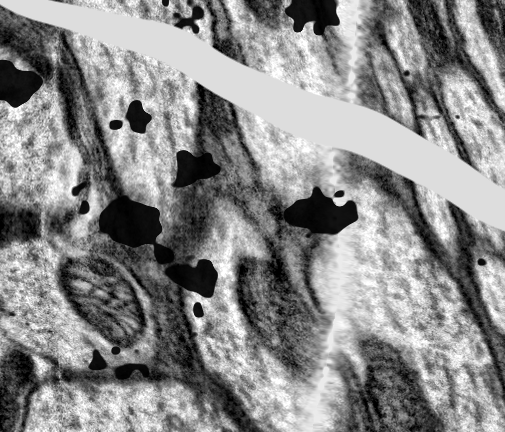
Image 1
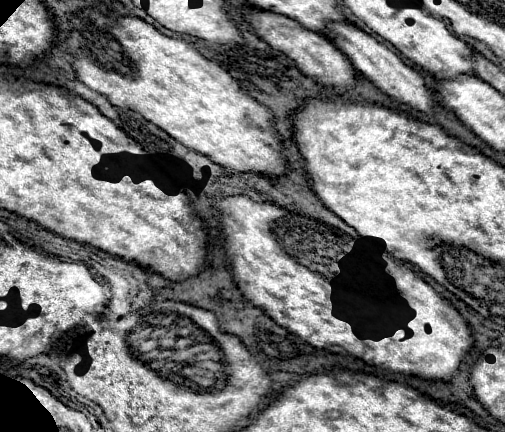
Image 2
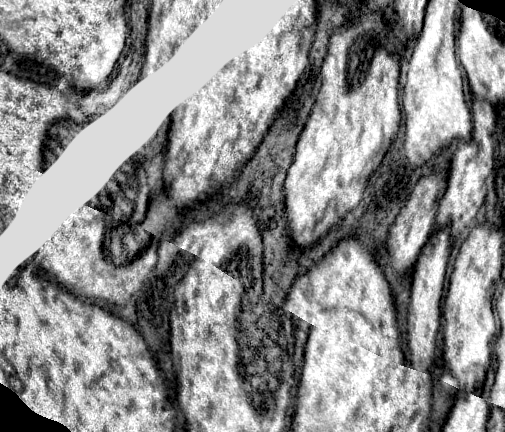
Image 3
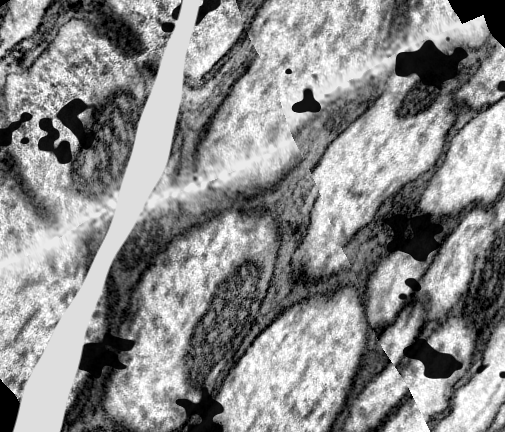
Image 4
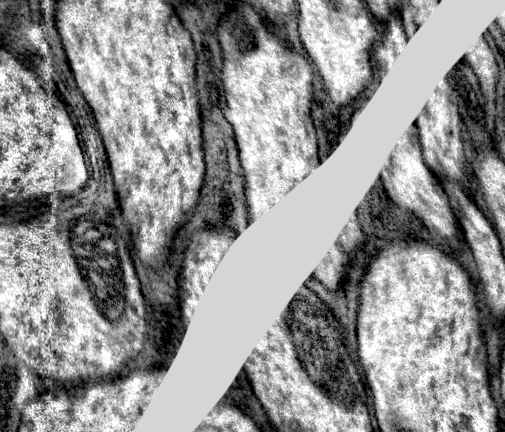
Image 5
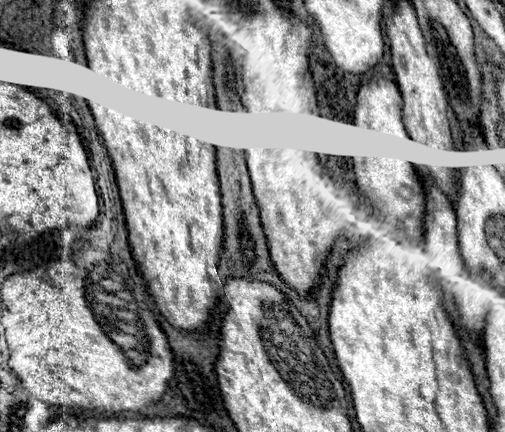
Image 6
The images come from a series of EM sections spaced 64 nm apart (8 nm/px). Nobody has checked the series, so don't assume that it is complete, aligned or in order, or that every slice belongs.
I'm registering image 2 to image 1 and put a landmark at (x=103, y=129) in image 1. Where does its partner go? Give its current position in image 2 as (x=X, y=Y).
(x=84, y=237)

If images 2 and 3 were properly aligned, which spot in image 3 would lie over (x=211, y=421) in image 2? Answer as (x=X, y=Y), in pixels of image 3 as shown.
(x=79, y=267)

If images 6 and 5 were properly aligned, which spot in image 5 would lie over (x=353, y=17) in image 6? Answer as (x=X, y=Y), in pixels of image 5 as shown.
(x=347, y=57)

